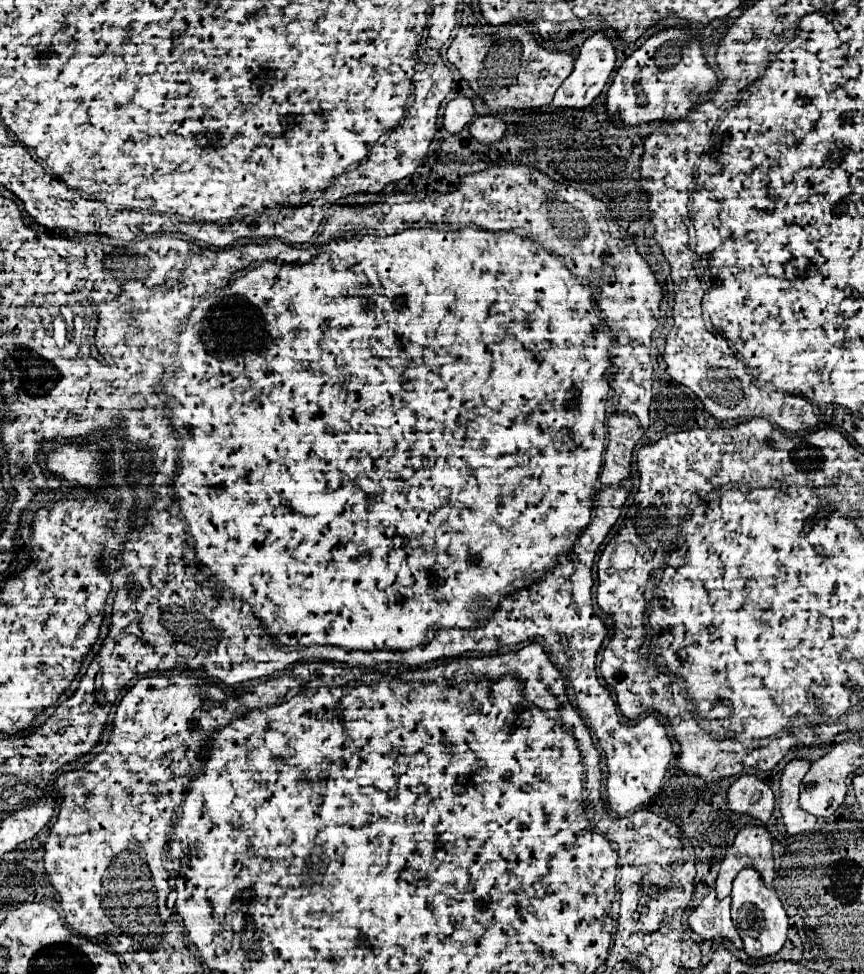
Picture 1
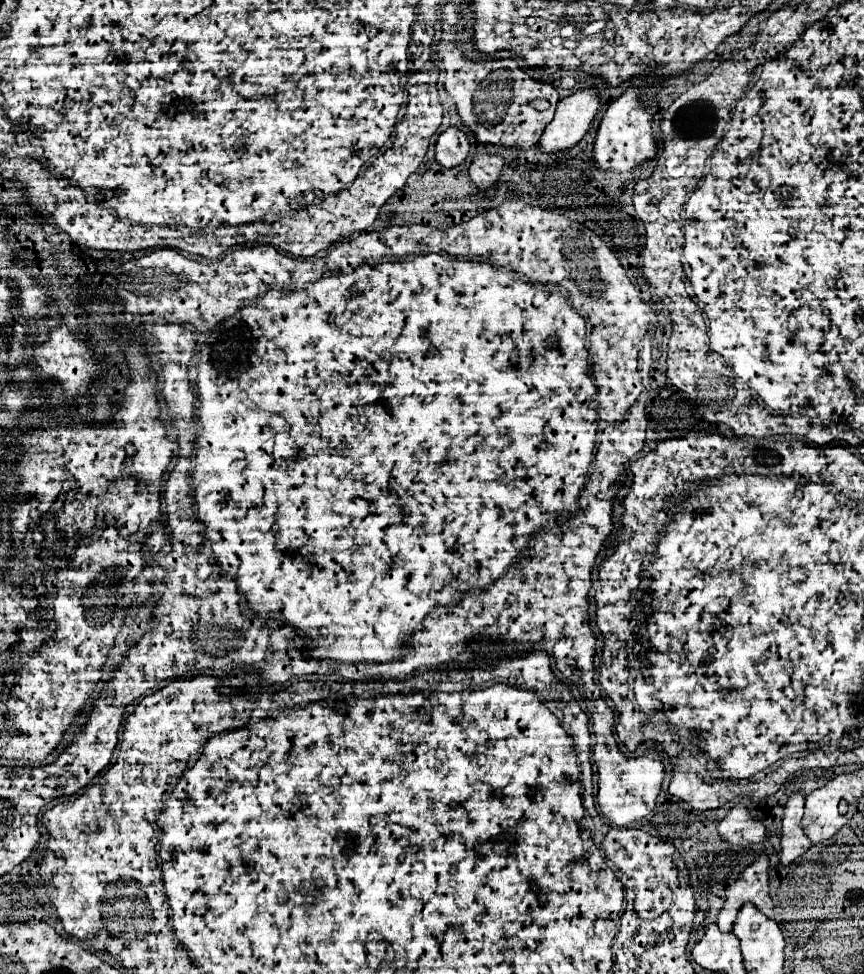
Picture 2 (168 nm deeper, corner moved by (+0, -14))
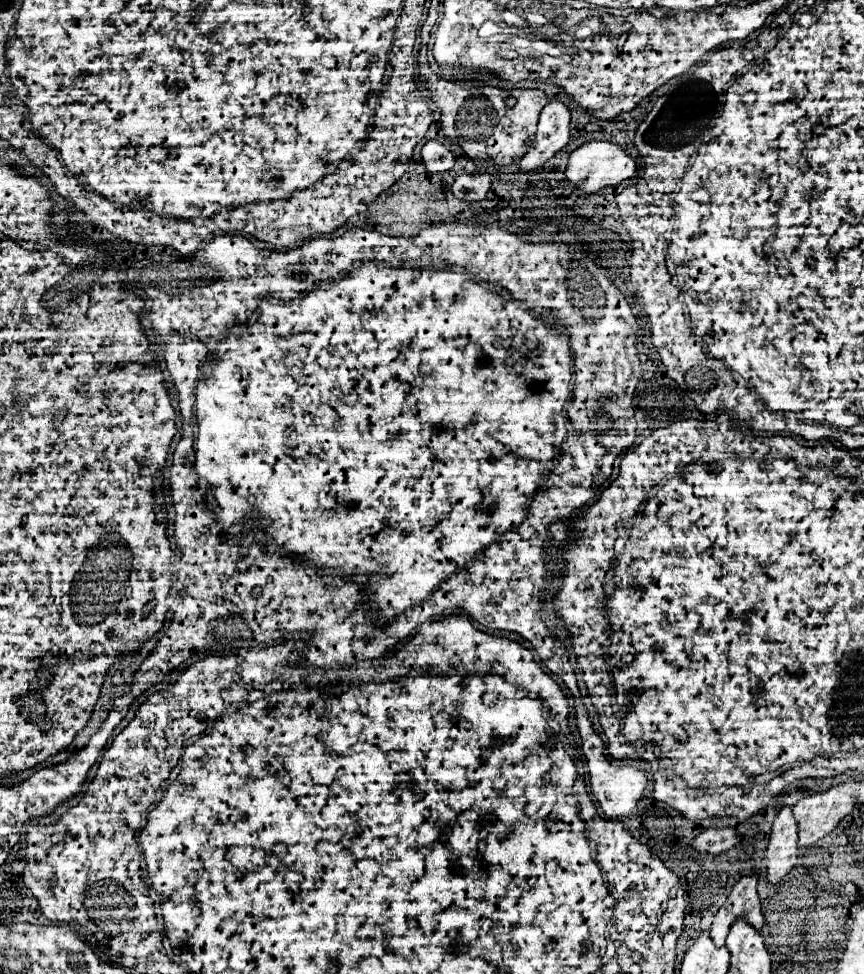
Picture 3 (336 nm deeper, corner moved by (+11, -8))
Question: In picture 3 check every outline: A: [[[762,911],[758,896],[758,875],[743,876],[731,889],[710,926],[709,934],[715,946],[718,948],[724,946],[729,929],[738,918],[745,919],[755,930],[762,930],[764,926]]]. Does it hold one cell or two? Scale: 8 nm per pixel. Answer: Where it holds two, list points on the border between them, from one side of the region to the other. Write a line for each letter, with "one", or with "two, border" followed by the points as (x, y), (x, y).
A: one

